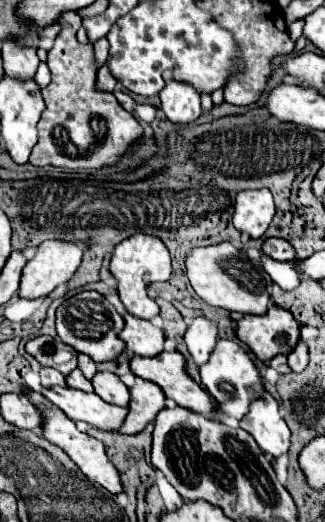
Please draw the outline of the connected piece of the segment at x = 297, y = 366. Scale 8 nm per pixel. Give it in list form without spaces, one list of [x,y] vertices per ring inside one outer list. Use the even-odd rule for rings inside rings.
[[[298,340],[296,348],[288,354],[288,366],[294,370],[294,372],[302,372],[308,364],[308,346],[304,340]]]

